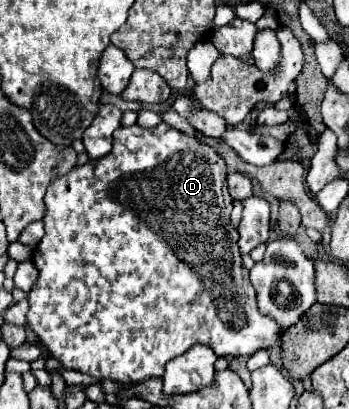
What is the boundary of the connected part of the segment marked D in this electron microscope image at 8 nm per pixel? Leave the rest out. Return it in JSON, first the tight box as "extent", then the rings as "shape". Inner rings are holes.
{"extent":[26,123,282,383],"shape":[[[160,123],[152,129],[144,129],[140,125],[118,127],[114,131],[114,147],[108,155],[100,159],[90,159],[86,165],[70,169],[66,175],[60,175],[50,181],[46,189],[46,215],[42,219],[46,235],[34,249],[34,265],[38,269],[38,281],[28,293],[30,309],[26,313],[28,327],[42,339],[52,359],[56,359],[68,371],[80,371],[84,375],[96,377],[98,381],[110,379],[114,383],[140,383],[152,377],[164,375],[164,365],[188,351],[192,345],[202,343],[208,345],[218,357],[228,355],[250,355],[260,349],[266,349],[274,343],[280,343],[282,327],[262,315],[256,307],[256,293],[248,279],[248,269],[242,265],[240,249],[238,249],[238,231],[230,225],[232,197],[226,187],[226,163],[218,157],[218,153],[204,145],[202,141],[184,135],[182,131]]]}

